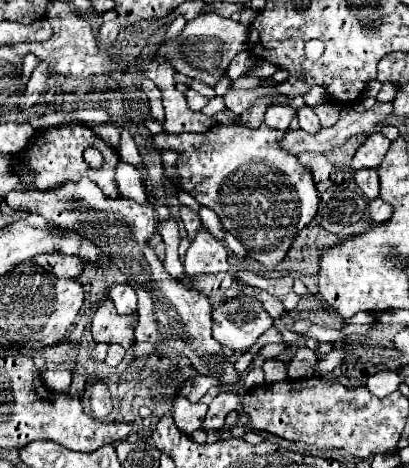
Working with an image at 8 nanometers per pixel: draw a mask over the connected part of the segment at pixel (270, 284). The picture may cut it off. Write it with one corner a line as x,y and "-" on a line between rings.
239,272
239,278
249,284
249,286
255,286
255,288
261,288
265,292
269,292
271,296
275,296
277,300
283,302
283,306
287,310
295,310
297,302
299,302
299,296
293,292
293,280
291,278
261,278
253,272

